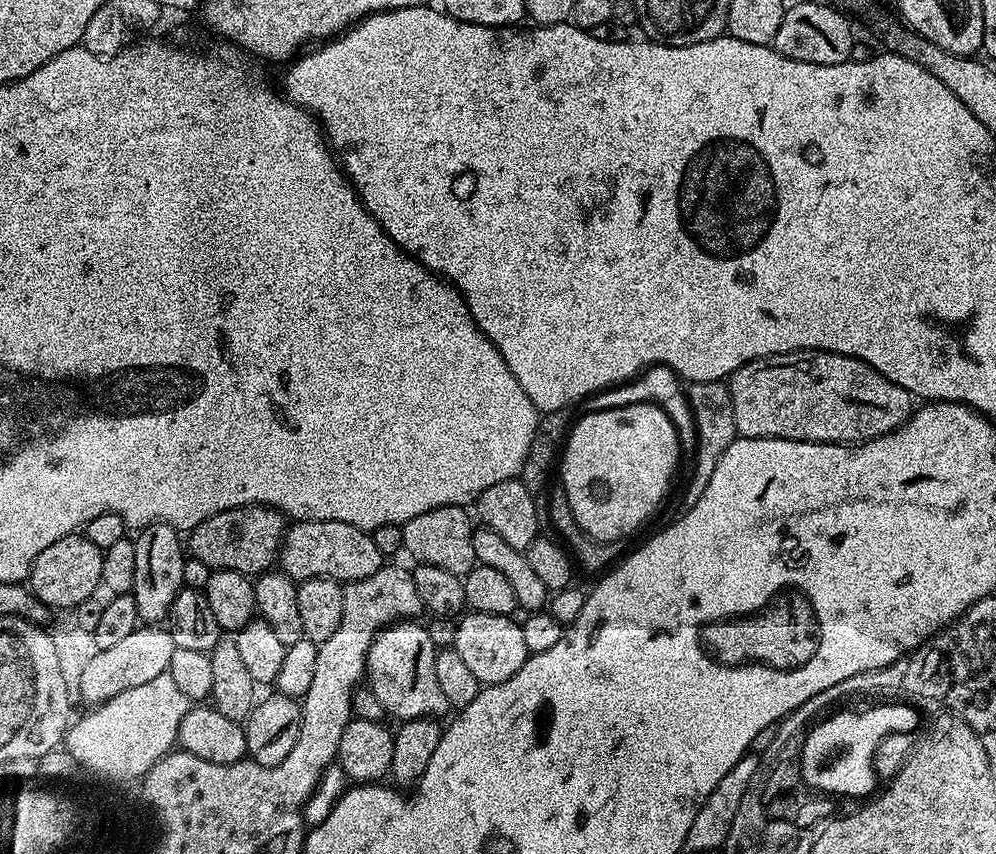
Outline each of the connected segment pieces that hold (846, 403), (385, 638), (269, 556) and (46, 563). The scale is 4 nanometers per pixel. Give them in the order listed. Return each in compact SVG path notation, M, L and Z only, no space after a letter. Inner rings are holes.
M787 352L763 356L742 365L727 381L734 402L734 426L741 437L805 440L811 444L854 444L885 436L907 424L914 411L914 397L890 382L878 370L853 356L837 352Z
M397 622L383 628L376 636L368 651L368 666L366 669L366 684L372 689L372 696L378 698L378 702L384 707L389 717L397 716L397 721L423 720L425 718L443 717L443 712L449 711L446 702L446 694L442 694L438 686L438 674L434 674L434 662L436 661L437 648L434 642L430 642L430 634L427 627L420 622Z
M247 504L234 510L222 510L222 514L206 518L206 522L191 529L189 536L192 537L189 540L187 537L186 548L208 568L234 570L243 576L255 578L277 563L280 547L284 545L285 531L286 517L283 512L263 504Z
M83 534L76 536L57 535L46 550L35 553L32 560L32 581L30 587L32 593L39 598L43 604L47 604L52 610L76 610L79 604L84 604L96 588L101 587L102 578L102 549L94 546Z

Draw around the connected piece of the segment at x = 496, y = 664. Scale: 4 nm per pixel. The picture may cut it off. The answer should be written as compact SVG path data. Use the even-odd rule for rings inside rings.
M473 611L459 617L452 647L474 673L474 678L478 678L484 686L506 682L506 678L518 674L530 655L526 650L519 623L512 616L495 616Z

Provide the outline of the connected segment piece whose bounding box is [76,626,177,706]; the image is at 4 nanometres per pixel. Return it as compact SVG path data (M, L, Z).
M138 626L124 641L104 651L99 649L96 656L84 666L76 681L76 688L88 706L104 704L110 698L125 693L134 686L152 682L154 678L167 672L171 655L176 648L167 629L160 626Z

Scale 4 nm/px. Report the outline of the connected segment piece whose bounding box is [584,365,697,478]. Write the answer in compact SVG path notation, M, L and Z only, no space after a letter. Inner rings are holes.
M651 365L644 373L636 379L618 387L607 389L601 393L590 396L584 404L587 412L600 412L603 409L620 408L623 405L654 403L659 405L671 418L676 427L676 436L680 442L680 462L678 465L681 475L686 478L692 477L696 469L695 450L697 446L696 423L693 422L692 412L689 410L687 393L685 392L680 377L672 368L664 365Z

